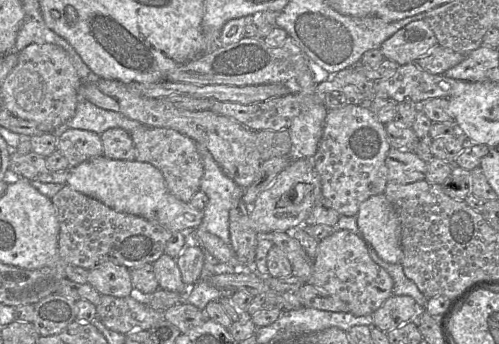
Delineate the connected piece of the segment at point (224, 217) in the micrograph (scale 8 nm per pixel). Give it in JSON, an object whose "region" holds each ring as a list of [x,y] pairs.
{"region":[[[197,144],[197,148],[204,166],[200,191],[208,197],[199,229],[214,234],[230,244],[230,210],[243,198],[244,189],[222,171],[206,147]]]}

